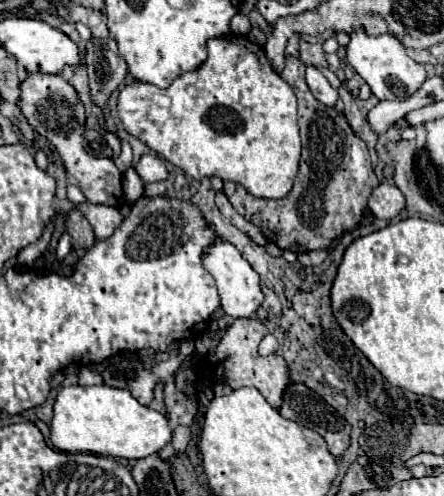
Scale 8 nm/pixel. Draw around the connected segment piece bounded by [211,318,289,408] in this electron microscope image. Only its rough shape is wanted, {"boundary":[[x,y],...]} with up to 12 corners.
{"boundary":[[239,318],[211,358],[233,390],[253,386],[273,408],[287,388],[279,354],[259,356],[267,328]]}

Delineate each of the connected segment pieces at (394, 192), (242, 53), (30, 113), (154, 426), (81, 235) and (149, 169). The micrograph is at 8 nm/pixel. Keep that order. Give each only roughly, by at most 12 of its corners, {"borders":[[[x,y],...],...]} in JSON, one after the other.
{"borders":[[[381,182],[367,206],[377,218],[391,220],[405,208],[401,190]],[[247,36],[161,90],[119,92],[125,130],[193,178],[287,196],[293,88]],[[61,74],[21,82],[19,108],[89,202],[125,206],[123,174],[83,148],[85,108]],[[67,386],[63,452],[139,460],[173,438],[165,414],[111,386]],[[81,212],[67,214],[73,250],[95,244],[93,228]],[[155,154],[141,156],[135,172],[145,184],[167,178]]]}

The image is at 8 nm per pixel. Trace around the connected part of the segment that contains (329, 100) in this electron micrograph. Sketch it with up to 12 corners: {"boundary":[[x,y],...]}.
{"boundary":[[315,66],[305,80],[319,102],[335,106],[339,94]]}

